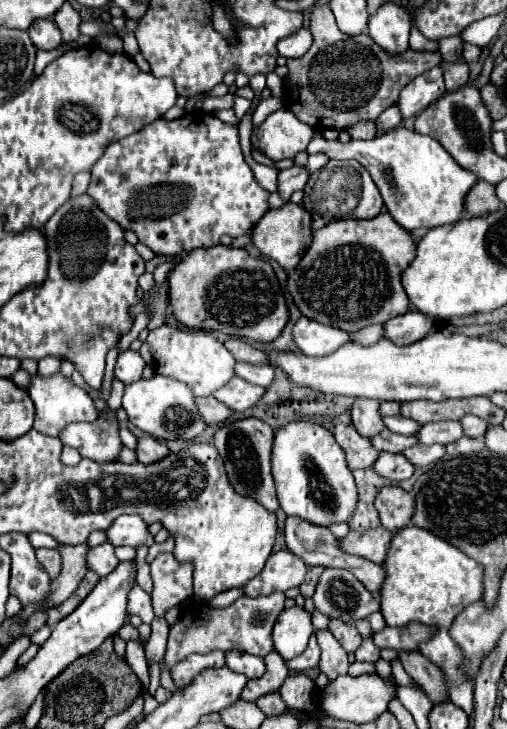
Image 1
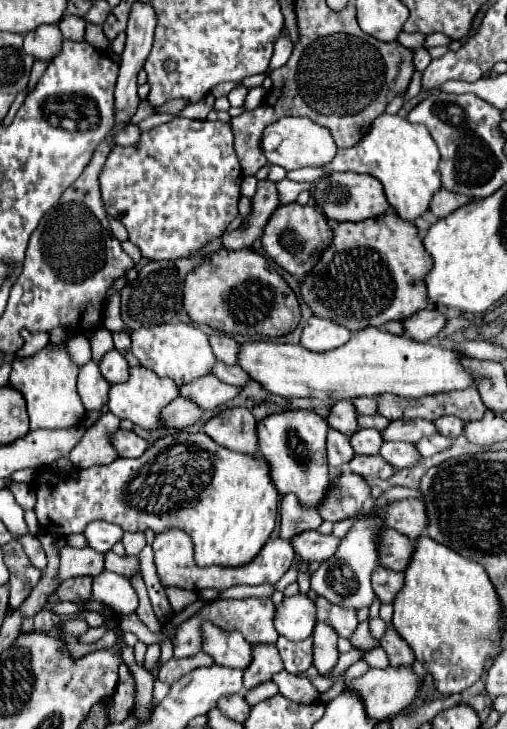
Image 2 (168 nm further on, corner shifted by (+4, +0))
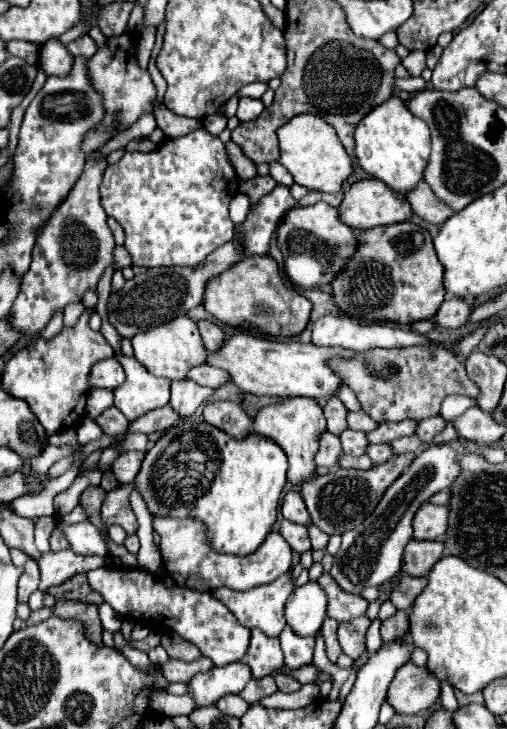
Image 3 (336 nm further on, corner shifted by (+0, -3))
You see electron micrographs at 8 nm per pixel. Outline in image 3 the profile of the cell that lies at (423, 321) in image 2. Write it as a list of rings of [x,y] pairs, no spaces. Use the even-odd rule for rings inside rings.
[[[446,297],[446,301],[440,305],[434,321],[442,329],[456,329],[462,327],[468,321],[468,315],[472,313],[472,305],[462,297]]]

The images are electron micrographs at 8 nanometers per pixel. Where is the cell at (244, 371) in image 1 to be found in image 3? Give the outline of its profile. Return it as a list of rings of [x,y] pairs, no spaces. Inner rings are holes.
[[[206,363],[194,367],[188,371],[188,379],[196,381],[198,385],[202,387],[220,387],[224,383],[228,383],[228,373],[224,373],[222,369],[216,369],[216,367],[210,367]]]

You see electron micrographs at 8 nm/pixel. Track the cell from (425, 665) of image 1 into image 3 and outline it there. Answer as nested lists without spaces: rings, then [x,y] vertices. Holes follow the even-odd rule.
[[[396,611],[392,617],[382,621],[380,633],[382,633],[384,641],[392,641],[392,639],[398,639],[400,635],[408,633],[408,613],[406,611]]]

